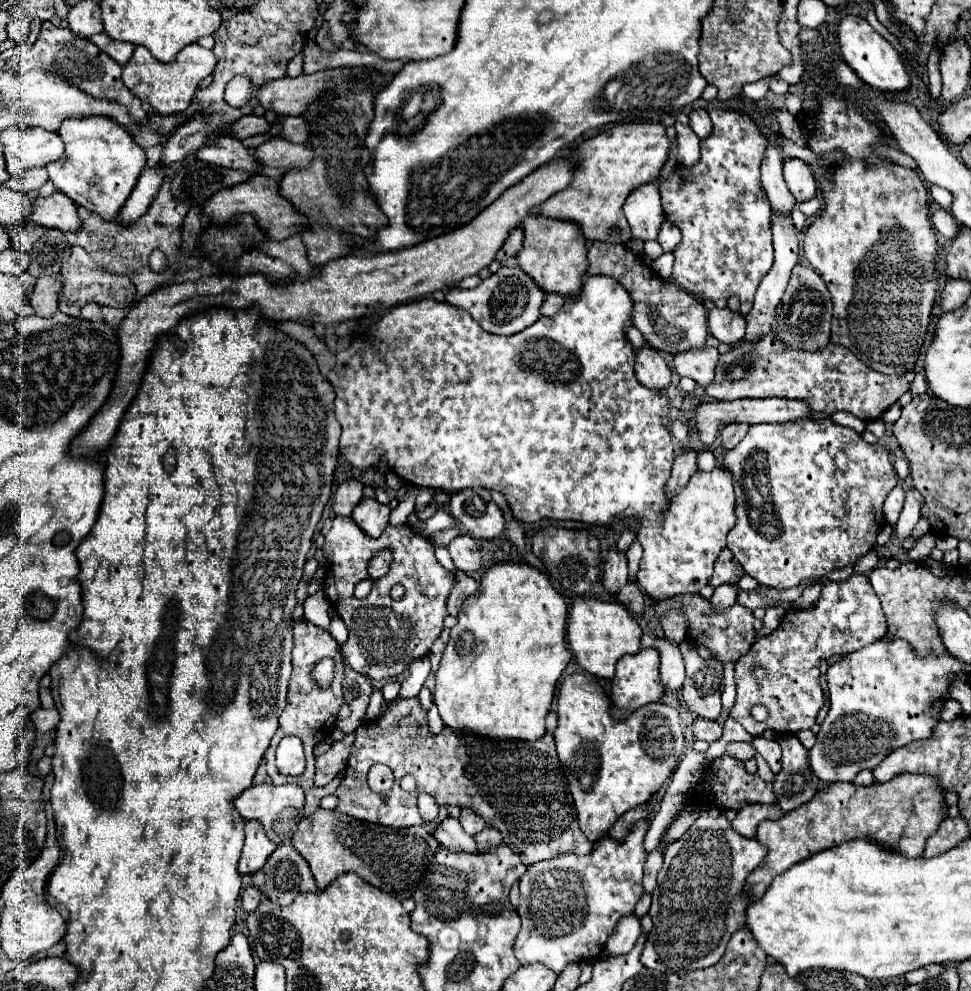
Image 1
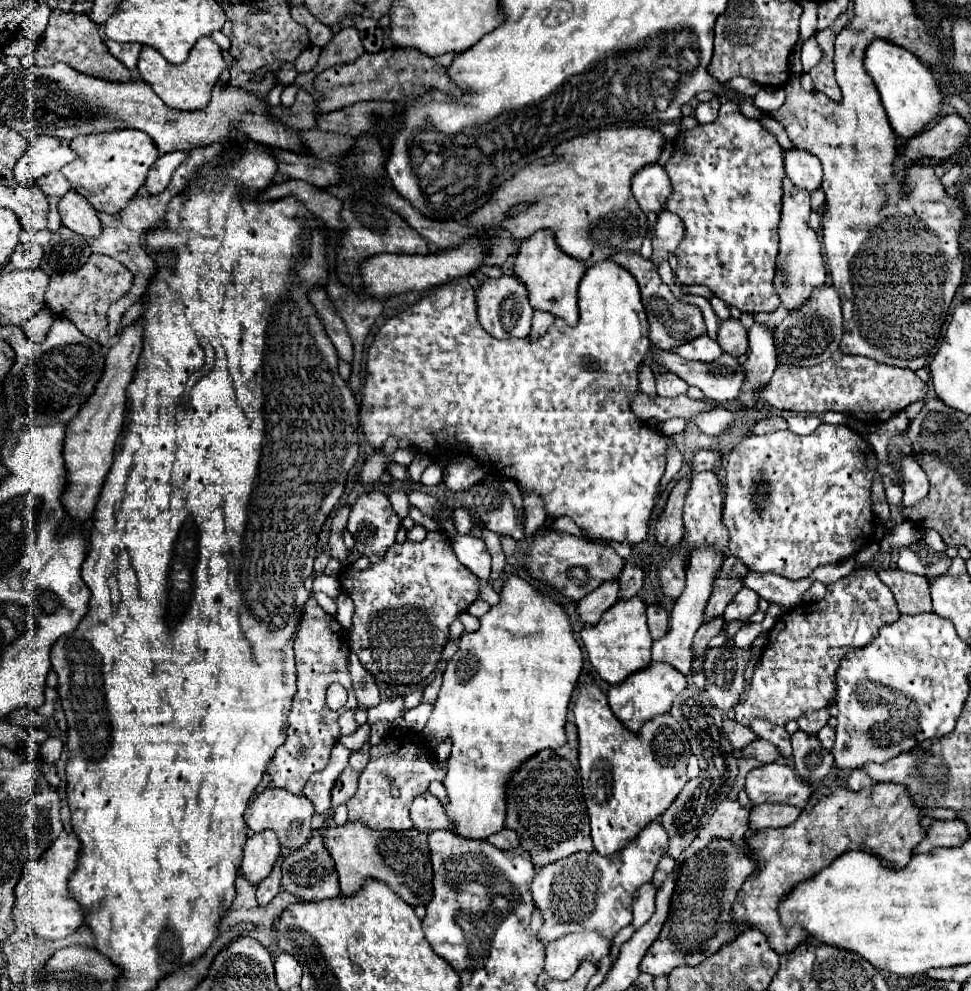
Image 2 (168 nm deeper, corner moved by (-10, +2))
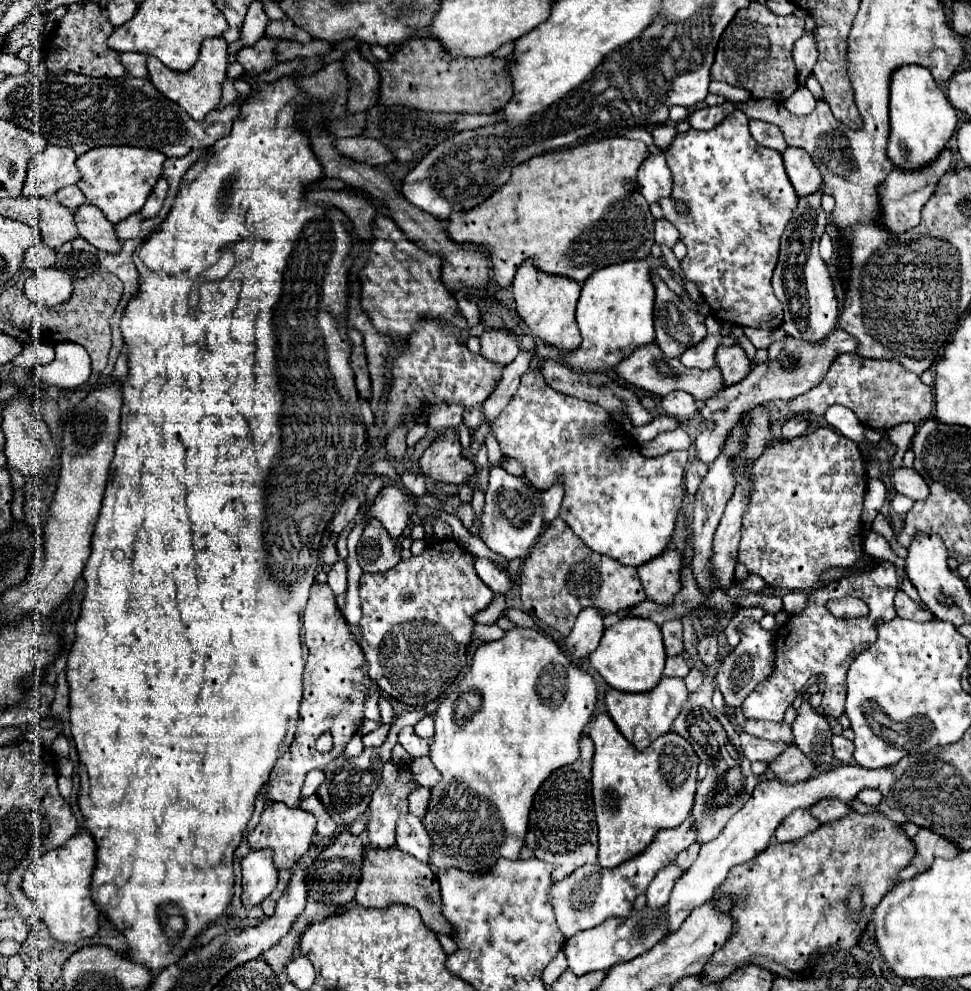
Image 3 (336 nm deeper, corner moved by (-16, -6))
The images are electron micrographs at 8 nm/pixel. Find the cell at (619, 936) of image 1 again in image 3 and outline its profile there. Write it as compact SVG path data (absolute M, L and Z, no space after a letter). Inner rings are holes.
M668 864L668 866L664 866L664 868L656 874L656 878L652 880L652 884L648 886L648 892L646 892L648 904L650 904L652 908L664 906L664 904L668 902L668 898L670 898L670 892L672 892L676 880L678 880L684 872L686 872L686 870L680 868L678 864Z

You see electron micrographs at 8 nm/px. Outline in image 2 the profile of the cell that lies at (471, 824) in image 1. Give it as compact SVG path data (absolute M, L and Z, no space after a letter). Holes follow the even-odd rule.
M516 574L506 576L500 590L500 602L478 620L480 628L462 634L456 654L446 664L444 684L422 732L434 742L448 736L452 738L448 774L442 782L450 796L450 806L446 806L446 810L460 822L456 830L460 836L484 840L504 828L506 806L502 788L506 788L506 776L512 768L518 768L522 760L544 748L558 748L566 742L566 710L584 656L574 640L572 624L564 606Z

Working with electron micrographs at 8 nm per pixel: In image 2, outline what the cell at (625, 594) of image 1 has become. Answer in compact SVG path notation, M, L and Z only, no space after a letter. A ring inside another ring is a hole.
M650 604L646 608L646 616L648 616L648 628L654 640L662 638L668 632L668 612L664 608L658 608L656 604Z

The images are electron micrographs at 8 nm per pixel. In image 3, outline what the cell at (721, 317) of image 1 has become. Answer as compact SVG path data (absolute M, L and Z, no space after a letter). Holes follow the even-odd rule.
M720 344L716 348L716 366L722 372L724 386L732 386L732 384L744 380L744 376L748 376L748 372L750 372L750 362L740 344L736 344L736 346Z

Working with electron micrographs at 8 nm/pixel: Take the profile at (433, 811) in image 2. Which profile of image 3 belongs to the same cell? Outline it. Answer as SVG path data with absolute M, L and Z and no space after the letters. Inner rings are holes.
M420 786L420 788L416 788L414 792L410 792L410 796L408 796L408 810L410 810L414 816L424 818L428 800L430 800L430 788Z

